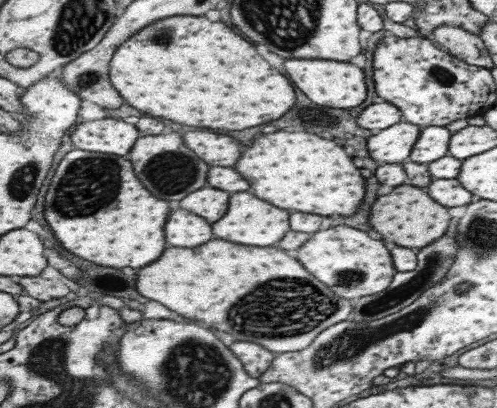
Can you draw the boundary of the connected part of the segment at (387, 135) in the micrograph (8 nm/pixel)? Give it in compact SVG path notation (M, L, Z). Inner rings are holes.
M402 120L369 138L370 155L380 164L403 163L409 160L420 134L422 134L420 125Z

